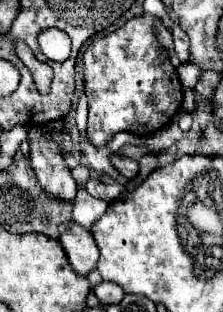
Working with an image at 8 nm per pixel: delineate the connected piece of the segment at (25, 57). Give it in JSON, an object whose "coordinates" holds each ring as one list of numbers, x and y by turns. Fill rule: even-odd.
{"coordinates":[[16,42,16,56,22,58,22,62,32,70,38,91,43,95,48,94,53,76,50,66,40,64,40,62,34,58,32,50,28,50,28,46,24,46,24,42]]}

